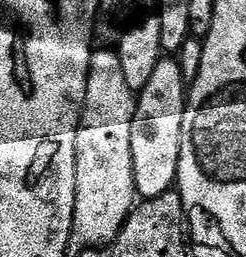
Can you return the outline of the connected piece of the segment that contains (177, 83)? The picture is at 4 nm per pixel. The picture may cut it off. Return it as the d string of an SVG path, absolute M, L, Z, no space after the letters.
M161 58L148 85L138 93L133 122L130 124L130 146L134 158L135 189L142 199L160 197L170 191L178 179L186 93L182 66L175 58Z

